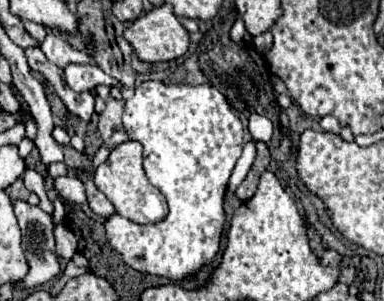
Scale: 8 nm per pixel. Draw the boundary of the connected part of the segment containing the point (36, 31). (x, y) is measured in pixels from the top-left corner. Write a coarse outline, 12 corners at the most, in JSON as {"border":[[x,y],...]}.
{"border":[[25,20],[25,30],[39,42],[45,40],[47,30],[37,22]]}

